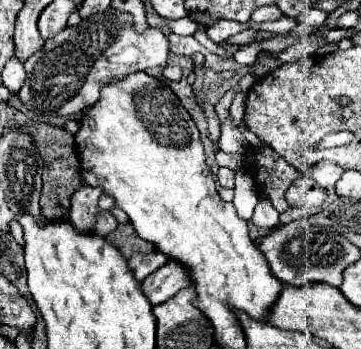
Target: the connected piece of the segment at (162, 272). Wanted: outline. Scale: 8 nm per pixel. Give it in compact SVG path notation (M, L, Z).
M169 259L161 269L153 271L143 281L143 291L153 305L171 299L183 287L191 287L191 271L187 271L187 267L175 259Z

